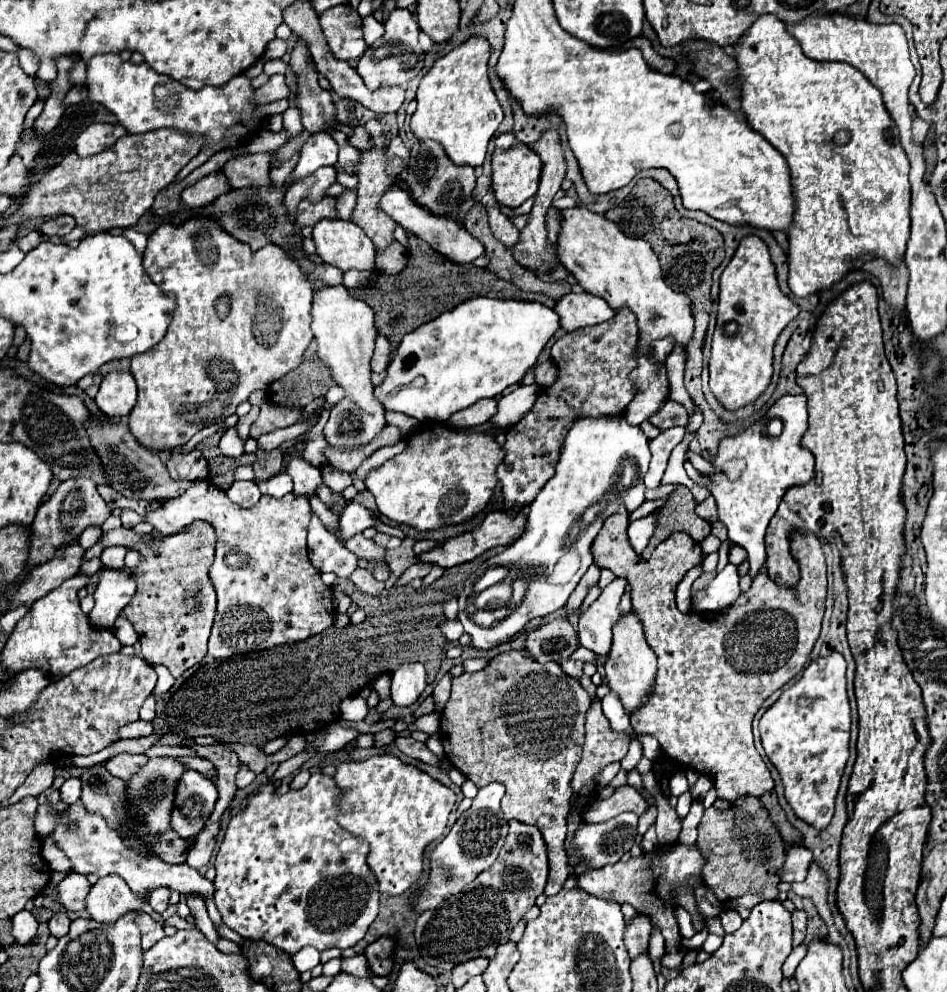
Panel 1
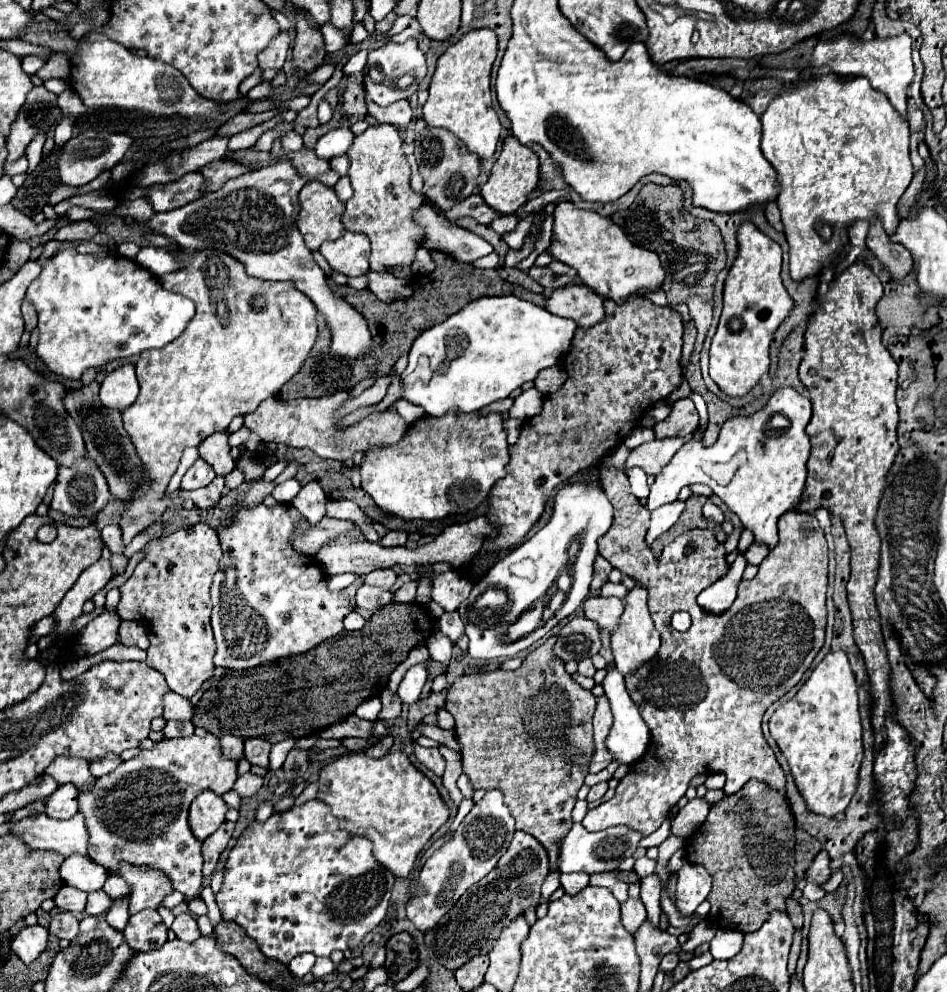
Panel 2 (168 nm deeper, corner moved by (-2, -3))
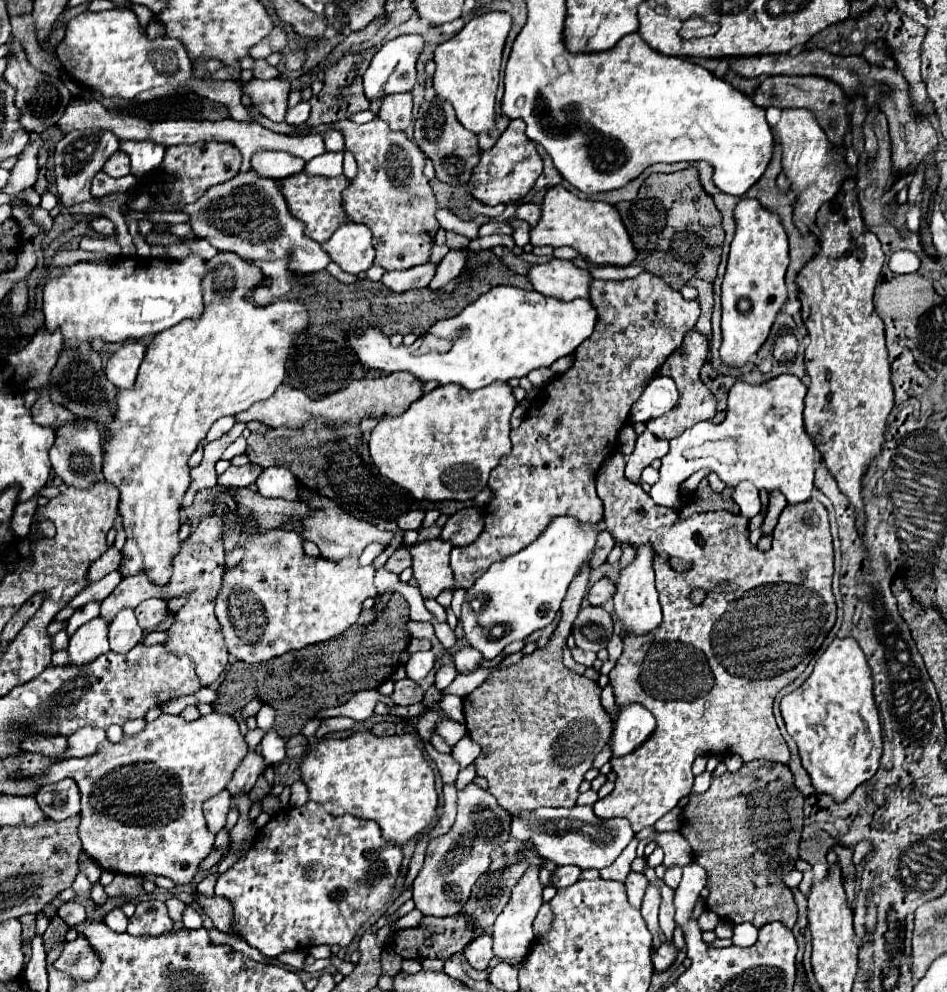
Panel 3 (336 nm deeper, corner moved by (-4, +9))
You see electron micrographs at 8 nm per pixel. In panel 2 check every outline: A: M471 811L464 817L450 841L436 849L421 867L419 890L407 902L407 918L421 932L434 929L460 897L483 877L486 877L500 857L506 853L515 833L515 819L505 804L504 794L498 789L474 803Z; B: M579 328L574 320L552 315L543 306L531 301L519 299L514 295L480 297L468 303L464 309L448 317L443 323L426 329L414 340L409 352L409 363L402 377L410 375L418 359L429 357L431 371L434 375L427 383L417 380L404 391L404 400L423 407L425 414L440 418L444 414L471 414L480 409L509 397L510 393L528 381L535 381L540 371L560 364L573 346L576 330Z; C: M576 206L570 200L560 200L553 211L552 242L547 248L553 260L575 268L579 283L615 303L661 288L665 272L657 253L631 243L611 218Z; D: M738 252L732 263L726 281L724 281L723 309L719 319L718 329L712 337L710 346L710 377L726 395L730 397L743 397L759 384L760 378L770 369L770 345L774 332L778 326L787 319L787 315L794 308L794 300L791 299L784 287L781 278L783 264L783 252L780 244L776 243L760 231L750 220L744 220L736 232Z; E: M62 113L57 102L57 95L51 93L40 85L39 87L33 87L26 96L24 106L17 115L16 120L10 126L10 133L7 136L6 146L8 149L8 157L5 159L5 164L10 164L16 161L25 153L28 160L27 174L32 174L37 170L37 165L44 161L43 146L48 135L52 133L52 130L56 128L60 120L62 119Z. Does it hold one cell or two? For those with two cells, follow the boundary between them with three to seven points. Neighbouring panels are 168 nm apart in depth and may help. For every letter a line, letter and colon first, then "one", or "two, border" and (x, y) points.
A: one
B: one
C: one
D: one
E: two, border (49, 133), (40, 132), (25, 147), (25, 152)

